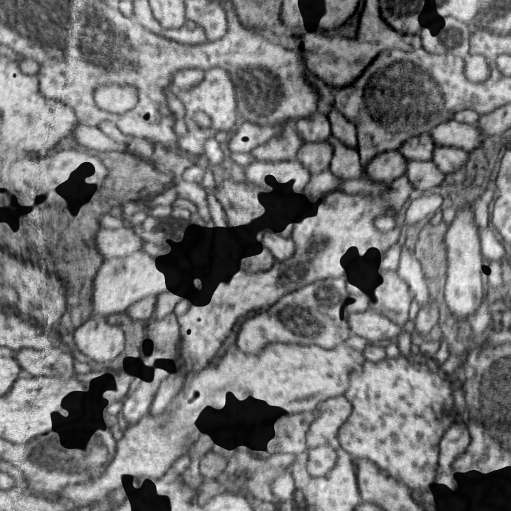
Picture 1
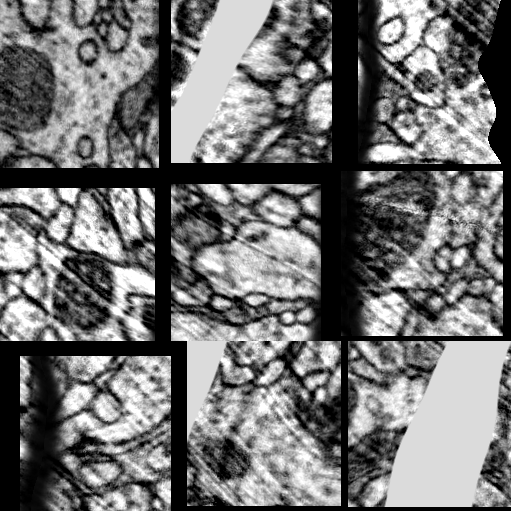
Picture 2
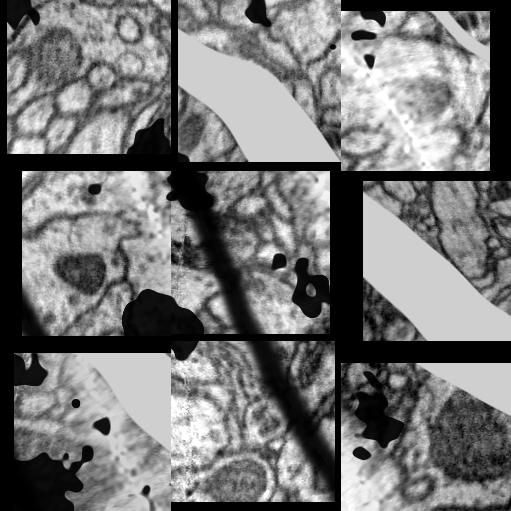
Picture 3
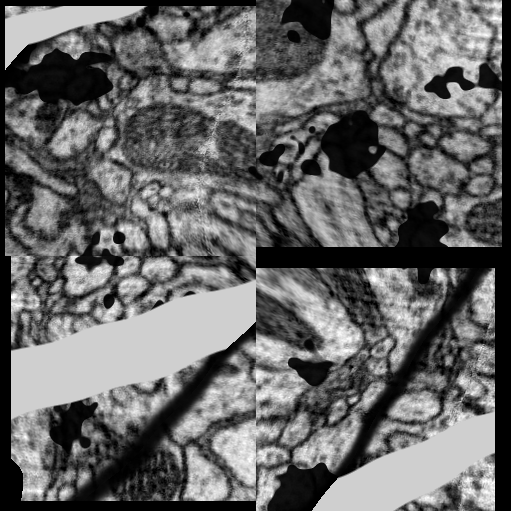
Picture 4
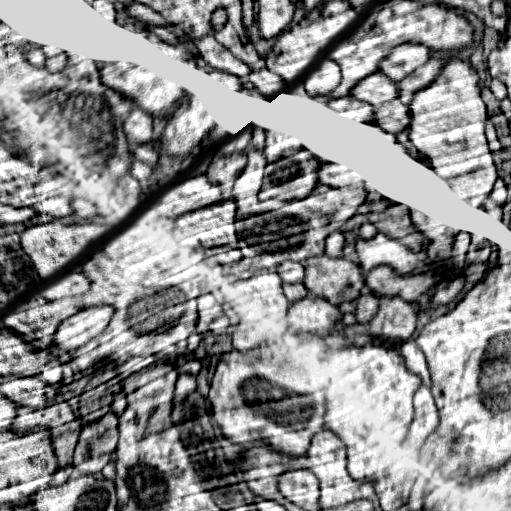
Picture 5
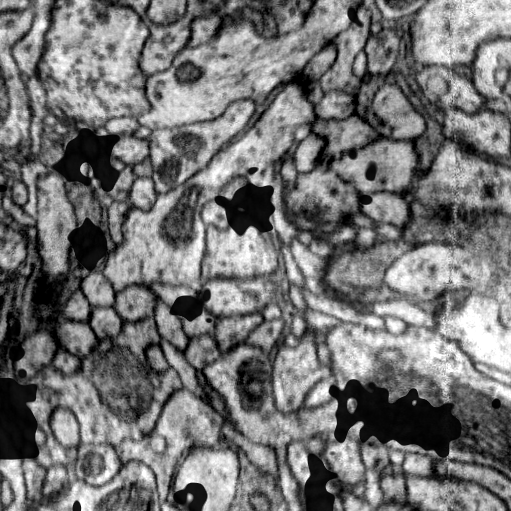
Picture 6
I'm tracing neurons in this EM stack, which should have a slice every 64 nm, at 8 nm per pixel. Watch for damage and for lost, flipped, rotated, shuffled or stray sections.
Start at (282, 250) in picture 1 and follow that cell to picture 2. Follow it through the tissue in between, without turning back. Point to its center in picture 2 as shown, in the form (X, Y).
(56, 228)

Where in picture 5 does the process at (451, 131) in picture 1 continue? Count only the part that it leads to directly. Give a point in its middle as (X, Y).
(378, 91)

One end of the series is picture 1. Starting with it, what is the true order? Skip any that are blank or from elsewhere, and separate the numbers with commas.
1, 6, 3, 4, 5, 2

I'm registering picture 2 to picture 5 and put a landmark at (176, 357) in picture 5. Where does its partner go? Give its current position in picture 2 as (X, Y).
(506, 442)

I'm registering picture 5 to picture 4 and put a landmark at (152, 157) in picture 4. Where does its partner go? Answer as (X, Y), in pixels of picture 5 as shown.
(72, 103)

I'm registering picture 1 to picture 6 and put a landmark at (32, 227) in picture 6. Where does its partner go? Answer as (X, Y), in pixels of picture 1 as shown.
(488, 239)

